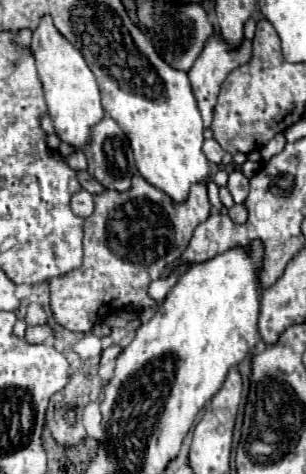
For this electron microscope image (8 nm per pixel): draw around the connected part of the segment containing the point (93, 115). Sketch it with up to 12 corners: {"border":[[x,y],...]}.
{"border":[[49,16],[31,48],[57,136],[91,142],[101,94]]}

